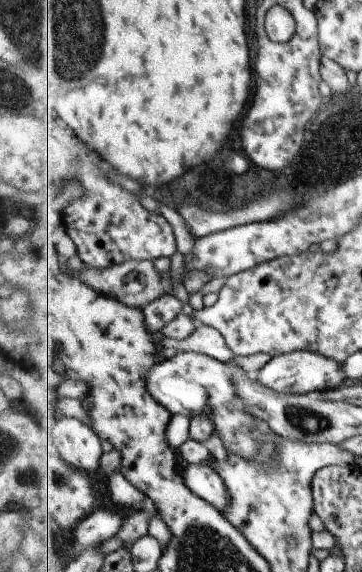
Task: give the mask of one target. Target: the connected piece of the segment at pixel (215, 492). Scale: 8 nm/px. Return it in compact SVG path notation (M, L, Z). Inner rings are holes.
M189 464L182 469L182 474L188 486L218 510L225 510L230 505L228 487L214 464Z

